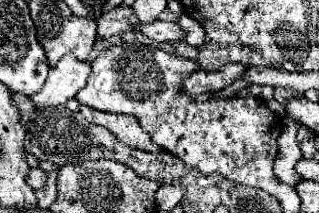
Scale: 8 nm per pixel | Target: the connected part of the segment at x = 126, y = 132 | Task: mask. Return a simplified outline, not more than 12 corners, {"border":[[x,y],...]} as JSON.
{"border":[[80,105],[80,113],[94,125],[106,127],[126,145],[158,151],[130,115],[102,113]]}

